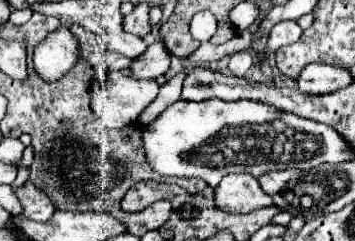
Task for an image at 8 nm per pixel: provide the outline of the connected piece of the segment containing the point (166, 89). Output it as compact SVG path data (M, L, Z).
M182 70L180 74L176 74L174 78L170 78L164 86L160 86L158 96L154 98L152 104L146 106L146 110L140 114L140 122L144 126L152 124L170 104L174 104L176 100L180 100L180 90L182 90L182 82L186 78L186 70Z

